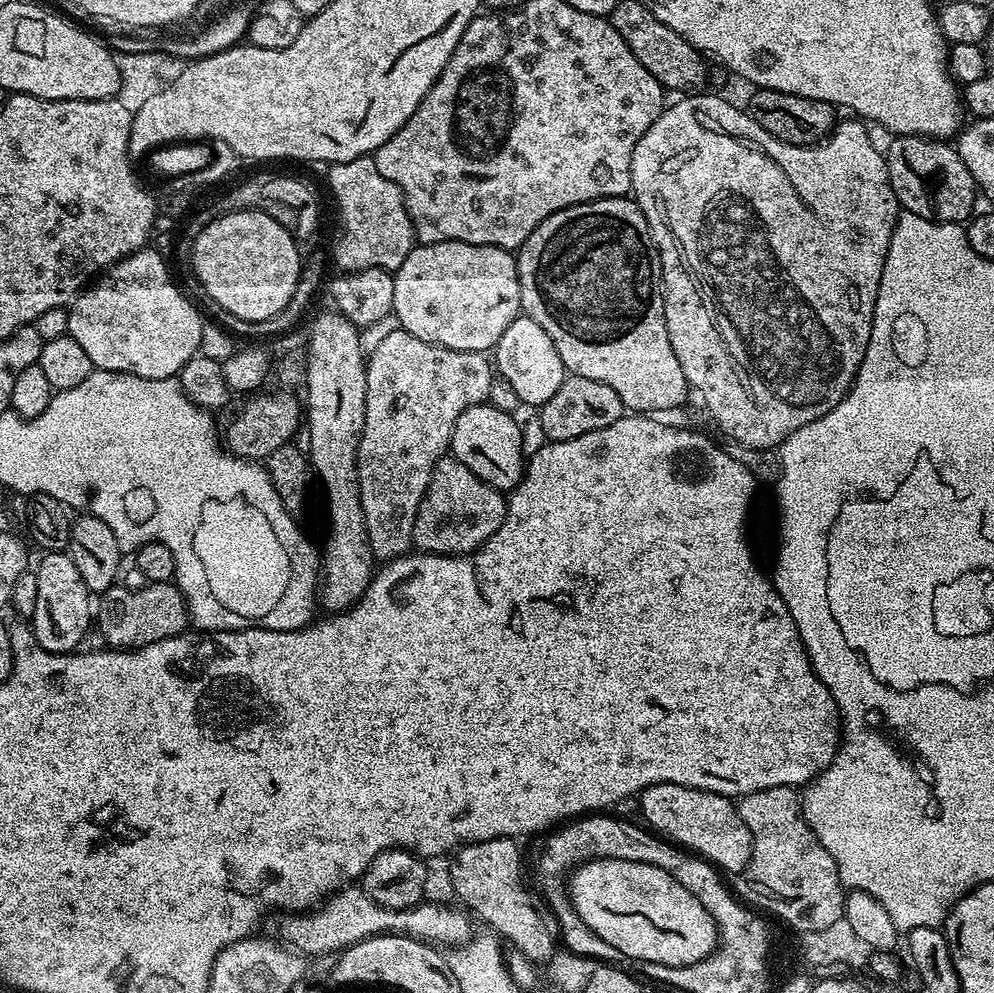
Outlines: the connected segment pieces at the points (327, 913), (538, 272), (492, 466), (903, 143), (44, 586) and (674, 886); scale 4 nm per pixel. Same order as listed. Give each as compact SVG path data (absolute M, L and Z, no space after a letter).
M345 886L307 914L285 915L280 924L280 936L285 941L281 941L289 949L311 958L324 956L327 952L336 954L359 940L385 934L415 936L418 940L447 946L462 946L473 937L474 932L468 922L470 918L465 911L459 907L443 908L440 904L428 903L421 902L414 908L383 908L364 893L363 887Z
M628 196L591 200L550 214L518 250L520 306L523 315L550 334L558 358L571 375L594 378L594 382L610 386L629 413L664 414L660 412L678 407L690 396L690 389L666 330L660 262L644 249L644 244L652 244L652 232L635 199Z
M490 403L475 404L462 410L452 431L451 455L462 461L475 476L482 478L482 482L505 494L511 493L526 474L524 436L516 425L516 418L513 413L498 410Z
M893 135L883 149L890 186L901 209L940 224L960 224L973 215L978 200L976 179L951 143L926 136Z
M67 551L44 552L40 565L34 568L38 582L38 602L34 606L34 614L30 618L32 636L42 646L44 652L74 652L81 647L84 635L94 624L94 600L90 595L86 582L82 582L82 574L78 574L78 566L74 566Z
M601 858L590 860L580 865L571 873L566 887L572 898L572 905L577 914L614 950L626 954L629 961L645 960L651 964L670 967L690 967L692 963L705 960L716 951L716 926L711 914L698 902L694 894L690 894L684 885L680 885L670 874L658 866L650 866L633 860L610 860Z

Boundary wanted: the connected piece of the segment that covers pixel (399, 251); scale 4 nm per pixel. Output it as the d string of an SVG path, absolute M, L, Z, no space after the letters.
M359 156L350 162L333 164L327 169L328 188L340 211L340 228L344 237L332 248L332 256L341 273L361 272L367 268L381 268L395 273L417 243L412 219L404 205L404 195L390 178L378 174L372 156Z

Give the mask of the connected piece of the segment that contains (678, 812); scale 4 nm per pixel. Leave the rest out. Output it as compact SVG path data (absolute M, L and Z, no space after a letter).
M655 784L639 793L639 800L640 812L645 820L643 823L653 833L675 842L697 857L703 857L709 865L739 874L750 862L750 830L746 830L746 822L742 822L736 804L729 797L690 786Z

